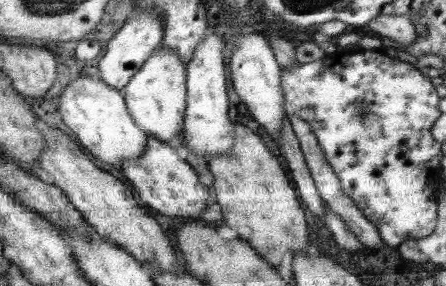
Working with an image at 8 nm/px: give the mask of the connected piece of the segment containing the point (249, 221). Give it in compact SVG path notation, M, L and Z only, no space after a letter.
M236 123L234 143L229 153L214 155L208 168L214 175L215 199L221 206L225 225L235 229L239 239L249 241L261 249L261 257L271 265L279 265L289 253L307 251L307 221L301 201L297 199L296 187L289 181L279 159L269 151L257 132Z

